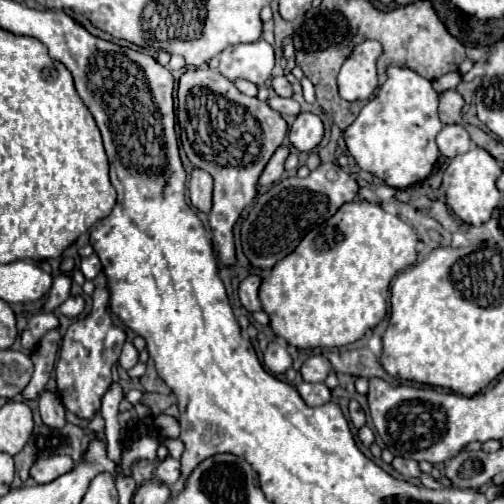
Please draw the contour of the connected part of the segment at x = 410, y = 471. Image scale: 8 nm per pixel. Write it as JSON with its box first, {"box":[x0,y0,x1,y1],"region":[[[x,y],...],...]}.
{"box":[392,457,420,479],"region":[[[394,457],[392,467],[394,467],[398,473],[402,473],[404,477],[408,477],[408,479],[416,479],[416,477],[420,475],[420,467],[418,467],[418,463],[416,463],[416,461],[412,461],[412,459]]]}

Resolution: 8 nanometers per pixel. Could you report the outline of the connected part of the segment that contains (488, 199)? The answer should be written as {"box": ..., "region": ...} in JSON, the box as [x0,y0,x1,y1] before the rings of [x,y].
{"box":[442,147,502,225],"region":[[[472,147],[464,155],[456,155],[448,163],[442,181],[442,187],[446,189],[448,207],[454,211],[454,215],[470,225],[486,223],[500,201],[500,191],[496,187],[496,179],[500,177],[500,173],[502,173],[500,163],[482,147]]]}

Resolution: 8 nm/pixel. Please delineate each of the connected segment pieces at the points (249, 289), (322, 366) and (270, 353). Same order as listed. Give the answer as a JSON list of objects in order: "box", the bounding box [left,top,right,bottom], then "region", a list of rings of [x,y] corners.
[{"box":[238,275,262,311],"region":[[[250,275],[240,283],[238,295],[240,295],[240,303],[248,309],[248,311],[262,311],[262,303],[258,299],[258,289],[262,285],[262,279],[258,275]]]},{"box":[300,355,330,381],"region":[[[312,355],[308,357],[304,363],[302,363],[302,369],[300,369],[300,375],[304,381],[324,381],[328,371],[330,371],[330,361],[322,355]]]},{"box":[264,341,292,373],"region":[[[270,341],[266,351],[264,351],[264,365],[272,373],[284,373],[292,365],[292,359],[290,359],[286,349],[282,349],[276,341]]]}]

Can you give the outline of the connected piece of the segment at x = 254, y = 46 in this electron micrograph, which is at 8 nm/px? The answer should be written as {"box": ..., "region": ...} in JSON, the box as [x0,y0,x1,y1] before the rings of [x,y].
{"box":[218,39,274,85],"region":[[[260,39],[244,45],[230,45],[220,53],[218,71],[226,79],[248,79],[254,85],[264,85],[274,69],[274,49]]]}

